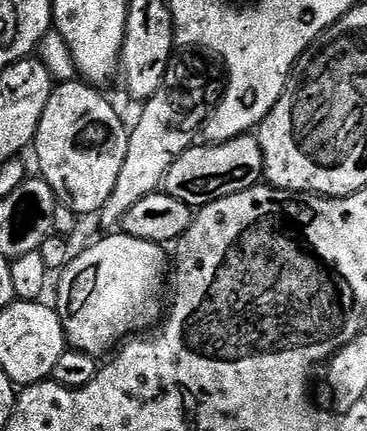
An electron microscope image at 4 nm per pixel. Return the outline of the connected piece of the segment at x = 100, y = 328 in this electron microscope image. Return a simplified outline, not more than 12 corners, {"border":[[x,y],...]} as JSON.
{"border":[[123,231],[59,270],[67,344],[97,359],[166,309],[163,244]]}

